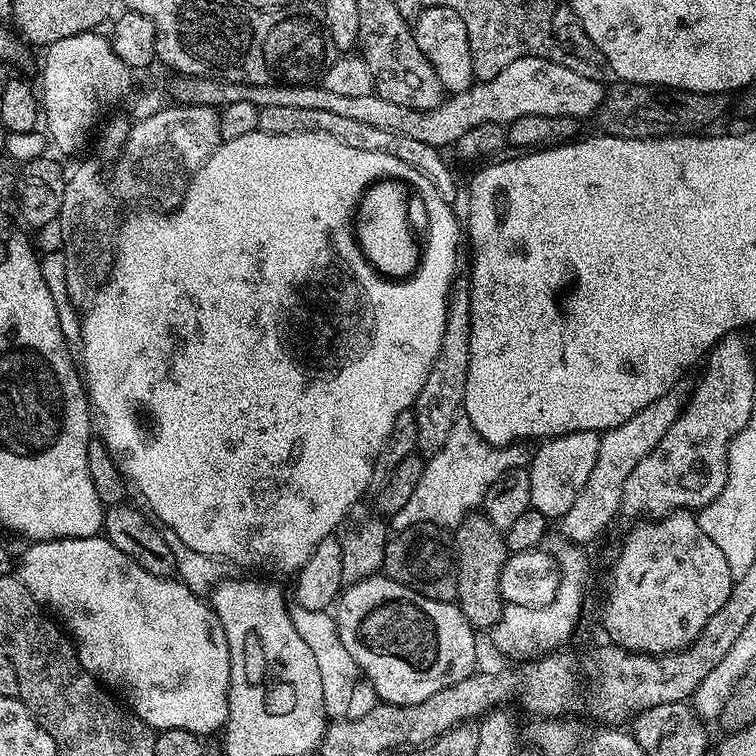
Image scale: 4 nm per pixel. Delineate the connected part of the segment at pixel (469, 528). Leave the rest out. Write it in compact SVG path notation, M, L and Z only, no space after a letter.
M470 514L455 529L454 535L456 535L454 555L458 565L456 595L460 613L471 622L473 629L491 629L492 625L499 622L505 606L505 601L500 596L500 575L510 553L504 541L504 533L496 528L494 522L490 522L487 516Z

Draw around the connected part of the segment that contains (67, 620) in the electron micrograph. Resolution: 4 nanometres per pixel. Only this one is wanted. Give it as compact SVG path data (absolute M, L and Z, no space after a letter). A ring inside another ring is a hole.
M97 534L94 536L87 536L86 538L66 538L65 540L37 540L27 545L28 549L25 550L21 556L18 556L18 578L26 586L26 590L30 590L30 594L40 605L46 606L47 611L51 613L53 617L66 629L67 635L74 641L74 647L76 649L76 656L80 659L80 665L83 666L88 672L92 673L97 680L103 682L105 685L112 686L112 683L116 683L118 687L124 691L123 699L126 701L127 707L131 711L136 713L138 718L145 720L147 724L154 730L163 730L166 728L177 728L178 730L190 730L196 733L197 736L204 738L207 737L207 732L219 733L223 729L224 723L228 721L228 687L230 686L230 650L226 646L226 634L222 630L222 622L218 622L215 612L207 603L204 604L199 595L195 592L191 592L187 586L180 583L179 579L169 578L166 576L155 576L150 574L142 566L138 566L138 562L131 560L126 554L122 554L122 550L118 550L118 546L114 546L103 535Z

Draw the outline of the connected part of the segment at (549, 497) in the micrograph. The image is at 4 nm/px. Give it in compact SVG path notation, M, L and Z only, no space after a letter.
M582 430L567 432L561 436L553 436L541 443L540 448L531 453L527 465L530 474L530 502L532 507L549 518L562 518L570 506L574 506L574 498L582 491L582 486L590 479L594 470L594 462L598 459L598 446L601 433Z

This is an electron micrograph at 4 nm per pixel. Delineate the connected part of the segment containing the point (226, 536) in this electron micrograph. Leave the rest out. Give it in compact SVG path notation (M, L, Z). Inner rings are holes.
M257 130L250 134L242 134L242 138L223 141L215 148L212 151L212 157L196 171L196 176L188 187L188 193L176 209L167 214L160 210L144 210L148 212L140 212L137 216L130 217L125 224L123 221L119 225L118 235L114 240L111 269L102 287L95 293L91 303L87 305L87 308L89 308L88 313L84 316L84 321L78 324L80 332L78 356L80 355L84 359L82 379L86 385L88 403L93 413L98 417L99 435L103 437L104 444L108 448L113 462L120 469L124 480L130 482L135 491L143 494L151 515L163 527L174 530L174 534L178 534L178 538L182 538L182 542L186 542L186 546L190 546L190 550L198 550L198 554L206 554L220 562L229 560L230 563L241 564L244 568L261 568L264 571L261 573L264 574L272 574L268 572L295 574L300 571L300 567L306 562L306 558L310 558L310 554L314 554L314 546L318 542L322 542L322 538L335 533L342 522L342 518L350 510L350 506L361 503L363 496L360 495L365 495L368 492L368 483L372 477L374 462L378 458L390 430L394 430L394 418L398 418L398 414L409 411L415 405L422 386L426 386L426 374L430 374L430 370L434 366L434 358L438 358L438 350L442 346L442 338L446 330L448 293L452 287L452 281L457 279L458 276L456 259L459 258L460 252L456 247L459 246L460 240L462 244L462 224L461 221L460 224L456 221L456 210L453 205L446 202L446 198L442 198L438 194L434 182L430 182L430 178L426 178L426 174L414 170L414 166L409 166L407 162L402 162L402 158L394 158L391 154L382 154L379 150L354 150L354 146L346 146L346 142L338 142L338 138L321 132L266 134ZM378 180L398 180L411 189L415 195L417 192L420 195L421 202L424 203L424 212L428 215L425 216L426 222L432 227L432 244L428 244L428 260L424 260L424 272L420 272L420 276L416 276L416 280L412 280L412 284L396 284L396 282L380 284L380 280L376 280L376 276L372 276L372 272L368 272L368 268L364 268L364 260L360 260L360 252L356 252L356 244L352 244L352 236L348 236L348 228L354 223L356 210L361 196L364 195L364 190ZM144 408L148 411L149 422L152 423L152 429L149 432L143 432L142 429L136 428L135 422L132 421L135 416L143 414Z

